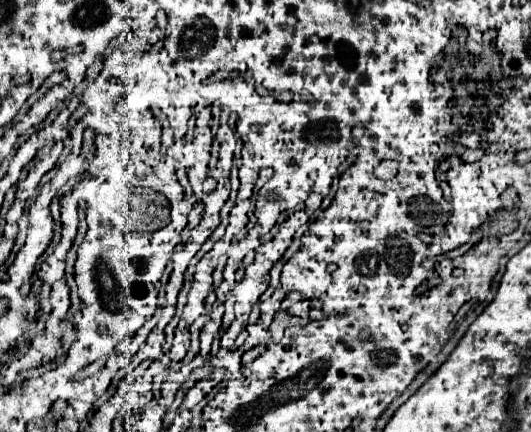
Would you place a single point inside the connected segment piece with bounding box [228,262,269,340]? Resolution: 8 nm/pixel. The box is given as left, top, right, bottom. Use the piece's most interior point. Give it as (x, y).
(251, 287)

